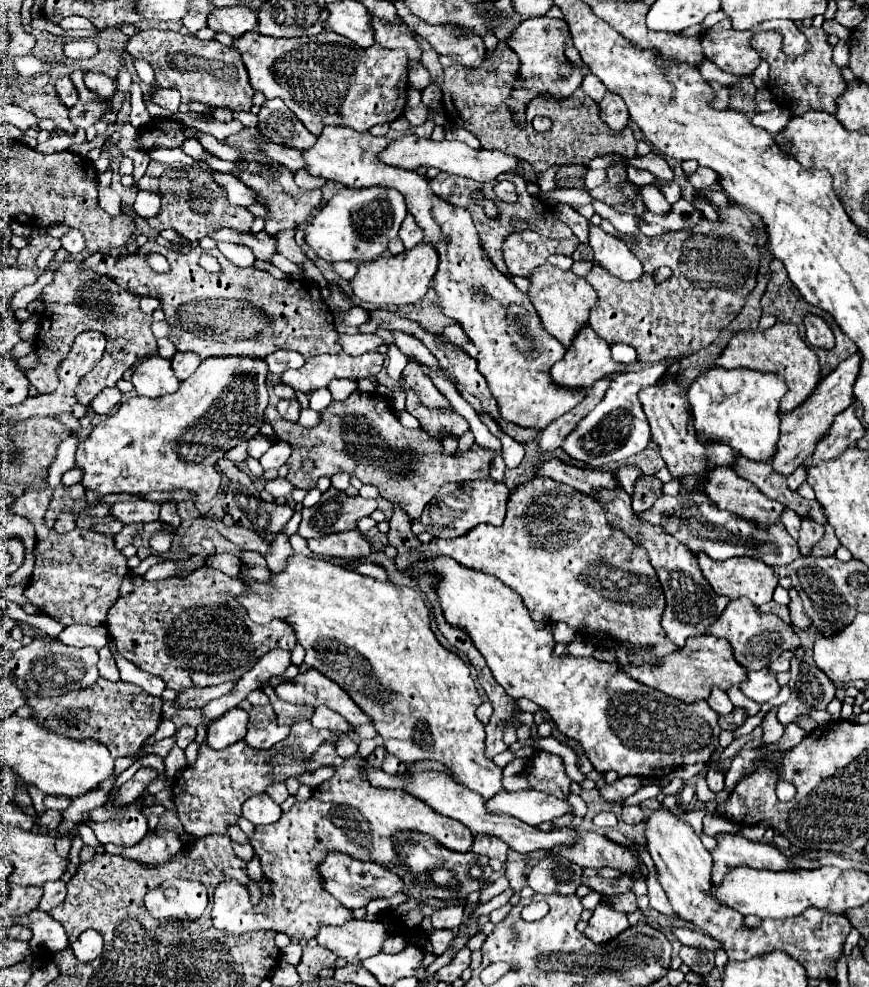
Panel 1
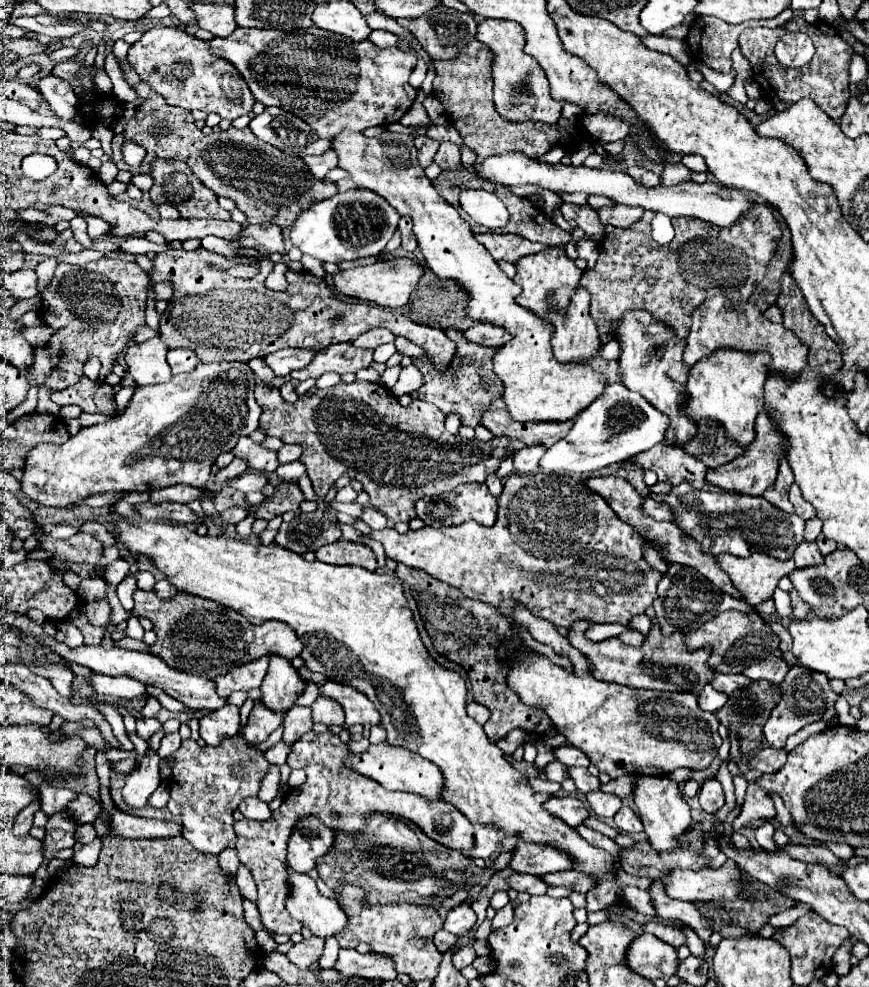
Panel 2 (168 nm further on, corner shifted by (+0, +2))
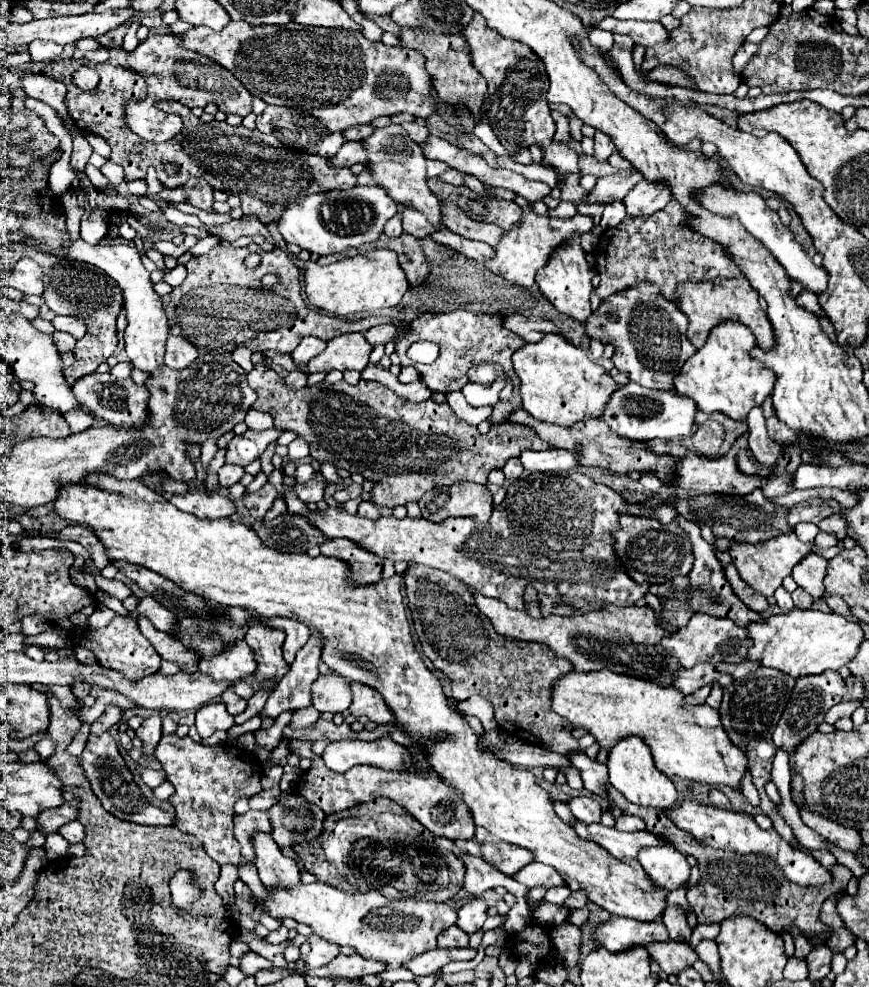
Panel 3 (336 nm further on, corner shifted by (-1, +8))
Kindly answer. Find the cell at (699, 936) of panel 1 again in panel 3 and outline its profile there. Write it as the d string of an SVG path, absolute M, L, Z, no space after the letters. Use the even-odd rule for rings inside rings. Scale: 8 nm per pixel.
M611 917L599 923L591 935L597 947L603 947L611 953L621 953L637 945L645 947L649 943L669 941L669 933L663 921L643 923L643 921L625 919L625 917Z

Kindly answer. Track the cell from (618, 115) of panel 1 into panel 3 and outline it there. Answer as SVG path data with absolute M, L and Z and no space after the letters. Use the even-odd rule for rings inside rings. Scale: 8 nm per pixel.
M597 131L593 139L595 139L595 151L593 151L593 157L595 157L597 161L607 161L607 159L611 157L613 149L615 149L611 137L607 137L605 133L599 133L599 131Z

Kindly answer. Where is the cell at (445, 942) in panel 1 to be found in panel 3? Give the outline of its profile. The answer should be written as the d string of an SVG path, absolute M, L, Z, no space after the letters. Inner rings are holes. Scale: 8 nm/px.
M455 925L445 929L439 935L439 947L453 949L453 947L467 947L467 945L469 945L469 935L465 931L461 931L459 927L455 927Z

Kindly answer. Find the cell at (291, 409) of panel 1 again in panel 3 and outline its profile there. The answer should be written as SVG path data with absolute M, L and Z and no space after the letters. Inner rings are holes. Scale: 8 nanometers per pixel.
M295 369L291 371L287 377L285 377L285 385L289 389L303 389L307 385L307 373L301 371L301 369Z

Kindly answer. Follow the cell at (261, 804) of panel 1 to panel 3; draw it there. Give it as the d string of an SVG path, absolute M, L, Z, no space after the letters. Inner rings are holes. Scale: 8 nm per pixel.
M273 787L269 791L261 791L257 795L251 797L251 809L257 809L257 811L269 811L277 799L281 797L281 789L279 787Z

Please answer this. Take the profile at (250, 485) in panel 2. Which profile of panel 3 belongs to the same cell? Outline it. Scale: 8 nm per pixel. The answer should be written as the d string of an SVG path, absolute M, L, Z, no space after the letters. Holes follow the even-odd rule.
M225 463L225 465L219 469L219 485L221 485L221 487L229 487L229 485L237 483L237 481L243 477L243 473L245 473L243 467Z

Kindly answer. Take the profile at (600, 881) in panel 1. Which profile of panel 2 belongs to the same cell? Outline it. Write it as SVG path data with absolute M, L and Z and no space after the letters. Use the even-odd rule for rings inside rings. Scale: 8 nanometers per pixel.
M574 869L558 871L558 873L548 873L548 875L544 875L544 881L548 885L570 887L570 889L574 889L578 893L588 893L596 885L596 881L590 875L584 875L582 871L574 871Z

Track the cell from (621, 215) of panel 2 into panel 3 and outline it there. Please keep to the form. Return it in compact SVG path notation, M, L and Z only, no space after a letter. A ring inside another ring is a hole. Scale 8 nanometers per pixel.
M517 197L515 203L521 207L523 215L517 227L505 231L505 235L501 237L501 241L495 247L495 257L485 259L485 267L489 271L493 271L495 275L501 275L503 279L523 285L523 287L531 287L535 283L535 273L537 269L547 265L549 253L553 253L565 239L569 239L573 233L587 233L593 227L593 219L585 217L585 215L575 215L571 219L555 219L555 217L539 217L527 199Z

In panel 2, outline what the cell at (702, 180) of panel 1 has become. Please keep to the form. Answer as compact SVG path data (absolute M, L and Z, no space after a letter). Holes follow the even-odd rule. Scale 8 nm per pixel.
M674 163L674 165L666 165L664 173L662 173L662 185L678 185L684 181L692 179L692 171L688 167L684 167L682 163Z

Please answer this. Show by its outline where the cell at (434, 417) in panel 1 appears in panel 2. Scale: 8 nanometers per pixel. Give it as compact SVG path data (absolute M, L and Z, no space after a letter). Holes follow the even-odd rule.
M450 327L446 329L448 337L456 341L458 345L458 353L454 357L454 363L450 369L446 369L446 373L438 373L430 361L430 357L424 357L424 359L412 359L414 365L420 369L422 377L424 377L424 383L420 389L412 391L410 397L412 399L420 399L420 401L428 401L428 403L434 403L442 413L456 413L460 415L460 421L462 425L468 425L468 427L476 427L480 423L480 415L482 415L482 409L486 409L490 405L490 401L494 397L500 397L504 387L502 387L502 381L498 379L498 375L492 371L492 355L496 349L488 349L488 347L482 347L482 345L474 345L470 341L466 341L462 337L462 331Z

